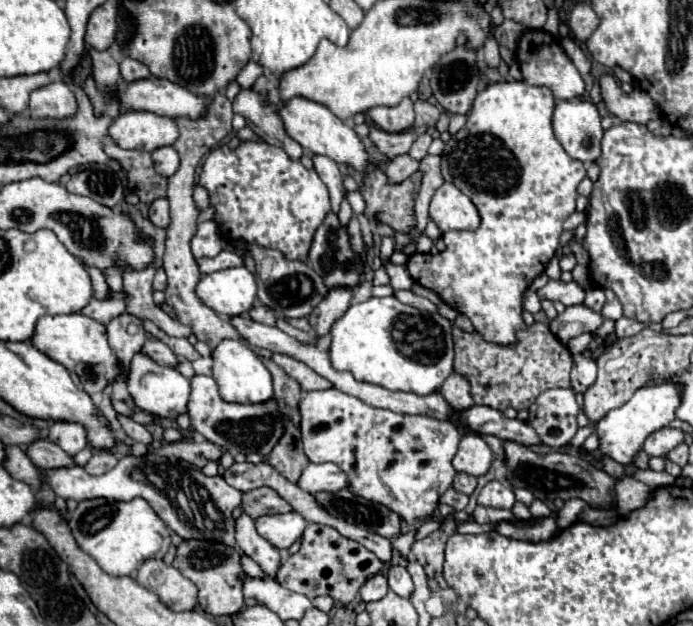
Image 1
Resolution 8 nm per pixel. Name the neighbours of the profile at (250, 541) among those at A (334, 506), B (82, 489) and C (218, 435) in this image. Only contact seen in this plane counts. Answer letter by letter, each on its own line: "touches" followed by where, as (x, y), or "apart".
A: apart
B: touches (234, 533)
C: apart

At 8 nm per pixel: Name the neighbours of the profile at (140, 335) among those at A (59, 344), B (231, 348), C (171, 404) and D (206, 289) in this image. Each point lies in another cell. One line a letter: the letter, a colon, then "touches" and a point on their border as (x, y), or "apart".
A: touches (111, 348)
B: apart
C: touches (132, 359)
D: apart

